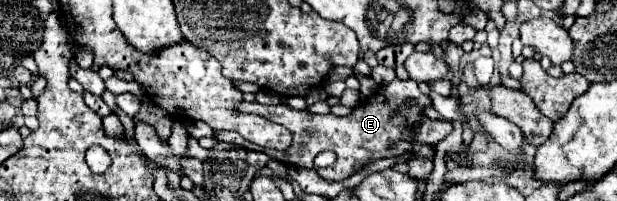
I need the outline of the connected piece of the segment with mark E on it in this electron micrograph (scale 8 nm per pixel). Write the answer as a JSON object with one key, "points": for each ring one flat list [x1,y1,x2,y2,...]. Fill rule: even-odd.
{"points":[[394,80,388,86,380,88,376,94,372,94,366,102,358,104,348,116,332,116,332,114,308,114,308,112,298,112,292,110,290,106,282,104,282,106,270,106,266,108,264,104,250,104,250,102,242,102,240,112,252,112,258,116,264,116,268,120,274,120,278,124,282,124,284,128,288,128,292,132,292,146,290,150,264,150,272,160,284,162,288,166,302,166,302,168,314,168,314,156,324,152,324,150,332,150,336,152,338,160,334,166,330,168,318,168,316,172,324,178,324,180,336,180,336,182,344,182,346,178,350,178,354,174,354,166,360,162,372,162,378,158,396,158,402,156,406,152,412,150,414,140,418,140,420,144,428,144,428,146,436,146,440,140,444,140,452,130,452,122,446,120,432,120,426,116,424,108,430,106,432,100,428,96,424,96,414,80],[408,98,416,98,416,106,408,108,406,100],[404,132,410,132,410,140,402,140,400,136],[390,144,396,144,394,148,390,148]]}

